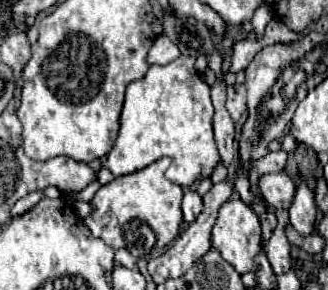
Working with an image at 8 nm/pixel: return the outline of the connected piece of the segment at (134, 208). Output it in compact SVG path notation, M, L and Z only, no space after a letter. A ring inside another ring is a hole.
M160 158L134 174L118 176L110 184L102 186L90 200L94 206L92 214L84 220L90 232L96 238L102 238L114 250L130 250L136 258L164 250L180 234L184 224L180 208L184 190L164 176L170 162L170 158Z

